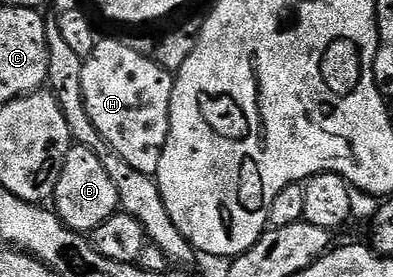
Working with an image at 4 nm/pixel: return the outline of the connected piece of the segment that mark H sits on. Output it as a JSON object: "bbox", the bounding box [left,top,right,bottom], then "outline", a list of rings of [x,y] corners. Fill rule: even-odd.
{"bbox":[81,39,175,176],"outline":[[[103,39],[96,42],[93,53],[83,60],[83,73],[81,75],[81,93],[85,97],[85,109],[89,113],[89,121],[97,125],[97,133],[113,145],[121,157],[137,173],[145,173],[155,176],[161,165],[161,153],[165,149],[165,141],[169,137],[169,109],[173,101],[173,85],[175,76],[166,71],[152,56],[142,56],[136,50],[131,49],[127,41],[122,39]]]}

